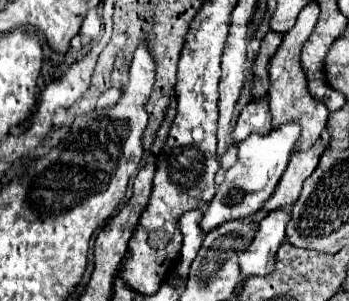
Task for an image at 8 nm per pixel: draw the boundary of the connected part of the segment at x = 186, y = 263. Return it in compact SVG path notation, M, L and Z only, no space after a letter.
M190 211L190 213L186 213L184 219L180 219L184 243L182 243L182 253L180 253L180 259L178 259L176 273L182 281L187 280L188 269L190 269L190 265L196 257L196 251L200 249L200 243L202 243L202 231L200 231L200 225L198 225L200 215L202 215L202 211Z

